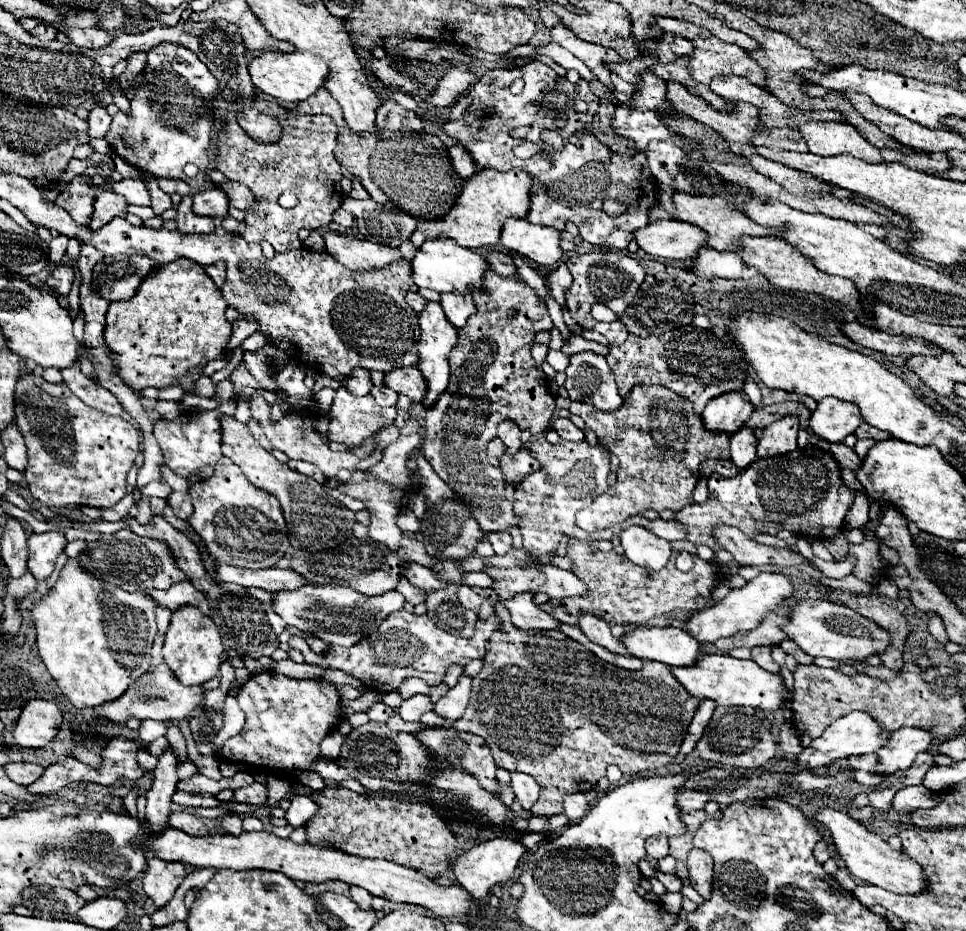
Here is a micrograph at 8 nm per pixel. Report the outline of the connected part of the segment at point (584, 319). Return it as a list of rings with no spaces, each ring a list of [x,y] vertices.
[[[588,252],[588,254],[576,254],[568,258],[568,268],[574,276],[574,282],[570,286],[570,290],[566,292],[566,308],[570,310],[572,318],[576,320],[578,326],[586,328],[586,330],[596,330],[602,336],[606,336],[608,344],[624,344],[628,340],[628,330],[622,324],[622,320],[616,320],[612,324],[604,324],[604,322],[596,322],[590,314],[590,306],[596,302],[606,304],[616,316],[622,316],[624,310],[628,308],[628,304],[632,302],[632,298],[636,296],[640,284],[646,278],[646,270],[642,264],[638,264],[638,260],[626,256],[624,252]]]

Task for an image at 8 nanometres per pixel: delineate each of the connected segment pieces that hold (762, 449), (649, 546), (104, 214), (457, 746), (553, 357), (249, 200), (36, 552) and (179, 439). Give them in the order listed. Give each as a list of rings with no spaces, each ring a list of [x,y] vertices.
[[[794,414],[772,422],[768,428],[762,430],[762,438],[758,442],[758,456],[766,458],[794,450],[798,430],[800,430],[800,418]]]
[[[628,526],[620,532],[622,548],[628,560],[636,566],[644,566],[648,570],[660,570],[672,556],[670,542],[654,536],[644,526]]]
[[[100,192],[96,196],[96,204],[94,204],[94,213],[89,228],[96,231],[112,218],[126,216],[128,214],[126,208],[128,208],[128,202],[124,200],[124,196],[116,194],[116,192]]]
[[[428,728],[416,734],[416,738],[426,744],[438,760],[444,760],[444,764],[466,768],[480,780],[480,786],[498,794],[494,786],[496,764],[492,760],[488,744],[484,744],[480,736],[456,732],[452,728]]]
[[[550,350],[546,360],[548,360],[548,364],[550,364],[556,372],[564,372],[564,370],[568,368],[568,360],[570,360],[570,358],[568,358],[566,354],[562,354],[560,350],[558,350],[558,352],[556,352],[556,350]]]
[[[224,182],[224,184],[218,184],[218,186],[222,190],[230,192],[229,215],[239,221],[244,220],[246,208],[258,202],[256,196],[250,192],[250,188],[240,184],[240,182]]]
[[[50,530],[44,534],[32,534],[28,538],[28,570],[36,580],[44,580],[52,574],[58,554],[66,548],[66,536],[62,530]]]
[[[236,394],[232,396],[232,400],[220,404],[216,410],[210,410],[210,412],[192,410],[192,412],[184,412],[176,420],[160,418],[154,424],[154,436],[160,444],[162,454],[164,454],[164,462],[170,470],[174,470],[182,478],[190,478],[190,476],[198,474],[204,466],[216,466],[216,462],[222,458],[220,416],[222,414],[228,414],[228,416],[234,414],[234,400],[236,400]]]

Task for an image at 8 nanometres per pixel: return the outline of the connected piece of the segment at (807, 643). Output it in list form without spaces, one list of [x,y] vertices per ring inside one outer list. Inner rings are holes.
[[[800,600],[790,614],[790,622],[784,626],[784,632],[814,658],[826,656],[834,660],[866,660],[872,654],[884,652],[892,644],[892,636],[886,628],[860,616],[852,608],[830,600]]]

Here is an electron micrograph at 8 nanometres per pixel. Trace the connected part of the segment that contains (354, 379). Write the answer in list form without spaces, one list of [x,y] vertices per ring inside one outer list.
[[[356,368],[356,372],[352,372],[352,376],[348,378],[348,384],[346,388],[354,394],[354,396],[366,396],[370,394],[372,390],[372,378],[370,378],[370,372],[364,370],[364,368]]]

